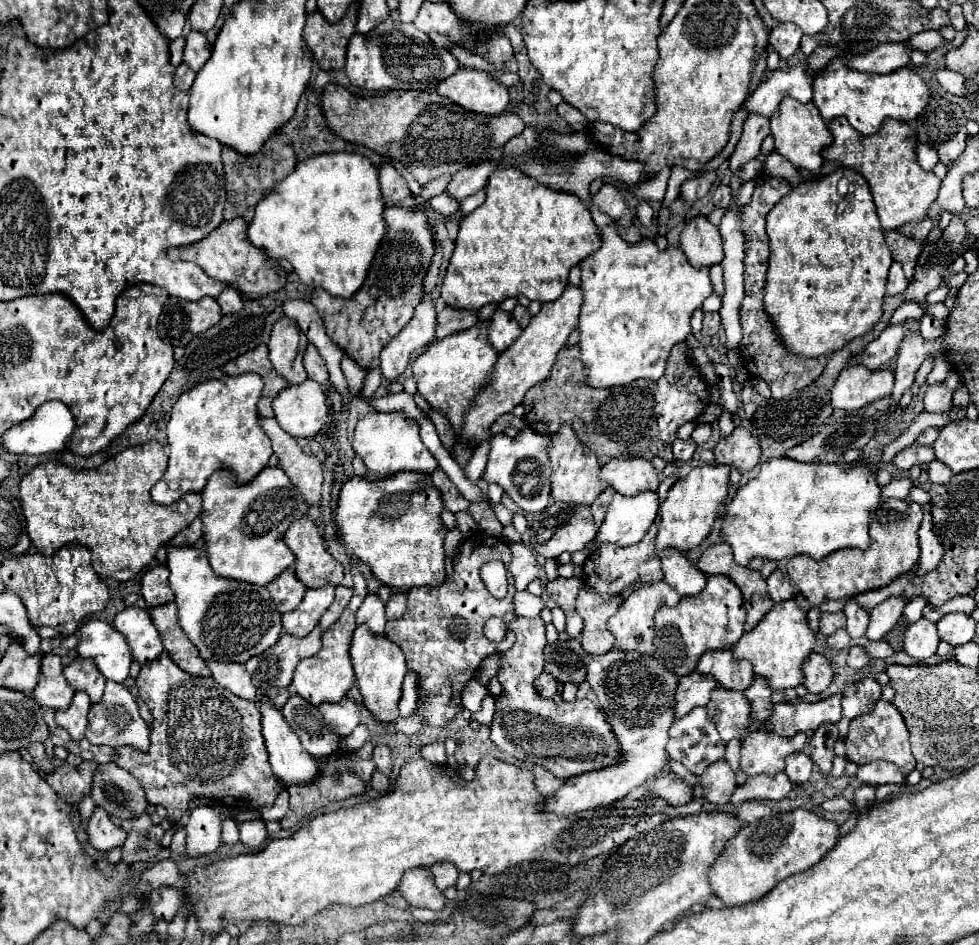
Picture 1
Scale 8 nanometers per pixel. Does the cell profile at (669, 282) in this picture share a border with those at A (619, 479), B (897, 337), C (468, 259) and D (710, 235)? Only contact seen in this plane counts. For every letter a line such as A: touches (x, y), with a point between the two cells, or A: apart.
A: apart
B: apart
C: touches (597, 249)
D: touches (688, 260)

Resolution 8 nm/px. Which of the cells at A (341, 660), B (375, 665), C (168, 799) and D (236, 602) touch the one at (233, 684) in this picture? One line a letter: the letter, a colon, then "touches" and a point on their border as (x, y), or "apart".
A: apart
B: apart
C: touches (232, 691)
D: touches (226, 660)

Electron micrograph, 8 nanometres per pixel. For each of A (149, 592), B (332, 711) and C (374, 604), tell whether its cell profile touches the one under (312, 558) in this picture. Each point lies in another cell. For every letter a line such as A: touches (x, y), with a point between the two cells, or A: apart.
A: apart
B: apart
C: apart

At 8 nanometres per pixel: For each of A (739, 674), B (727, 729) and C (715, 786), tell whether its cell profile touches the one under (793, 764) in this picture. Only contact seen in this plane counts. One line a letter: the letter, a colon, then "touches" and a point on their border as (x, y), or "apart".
A: apart
B: apart
C: apart

